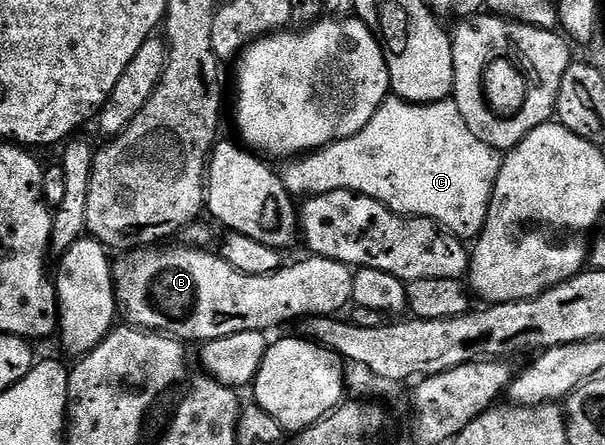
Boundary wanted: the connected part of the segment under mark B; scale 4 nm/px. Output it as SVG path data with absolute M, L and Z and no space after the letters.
M164 245L159 249L136 249L120 257L120 260L115 260L112 282L116 284L118 311L123 318L124 315L128 318L125 320L131 326L170 335L181 341L207 341L245 333L247 330L268 333L271 327L280 327L283 323L295 324L307 319L309 315L339 316L340 310L352 303L354 271L342 261L307 257L301 263L289 262L274 273L254 277L250 273L238 273L238 269L221 259L219 254L212 252L211 255L211 250L191 245L168 246L172 245Z

